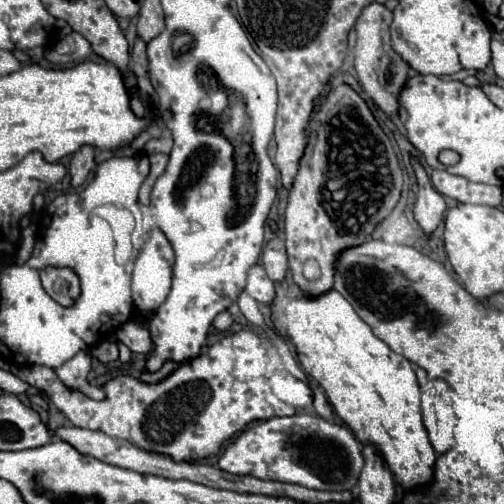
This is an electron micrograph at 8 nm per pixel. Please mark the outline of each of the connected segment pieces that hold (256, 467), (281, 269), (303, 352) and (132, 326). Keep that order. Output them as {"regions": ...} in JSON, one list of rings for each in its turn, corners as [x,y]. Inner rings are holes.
{"regions":[[[[310,417],[310,425],[296,425],[296,445],[294,445],[294,425],[290,431],[278,431],[282,419],[264,421],[256,427],[240,433],[222,453],[218,465],[232,475],[252,475],[256,479],[296,483],[302,487],[318,491],[344,491],[358,483],[358,475],[364,465],[362,443],[344,425],[324,421],[322,417]]],[[[280,237],[270,239],[262,249],[262,265],[268,271],[268,277],[272,281],[282,281],[288,271],[288,259],[286,259],[286,247]]],[[[330,289],[318,297],[302,293],[300,297],[290,299],[284,305],[284,317],[286,317],[286,333],[294,343],[302,369],[320,383],[334,411],[356,433],[356,437],[362,443],[366,445],[372,443],[380,449],[396,481],[402,487],[412,487],[412,483],[426,483],[428,479],[432,479],[436,453],[428,443],[428,433],[422,423],[420,387],[410,361],[394,353],[382,339],[378,339],[372,333],[370,325],[356,315],[352,305],[336,289]]],[[[130,319],[128,323],[124,323],[124,327],[118,329],[116,337],[126,347],[130,347],[130,351],[134,351],[134,353],[148,353],[152,347],[150,331],[148,331],[148,327],[144,327],[142,321]]]]}

